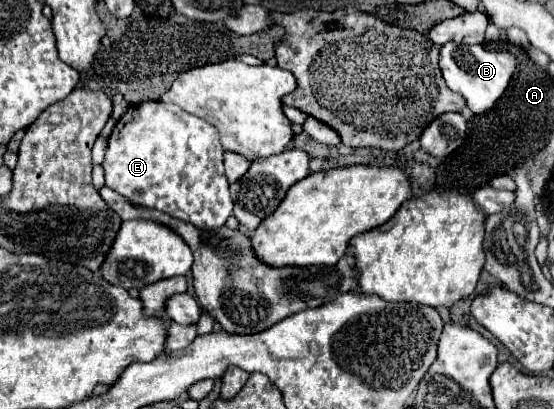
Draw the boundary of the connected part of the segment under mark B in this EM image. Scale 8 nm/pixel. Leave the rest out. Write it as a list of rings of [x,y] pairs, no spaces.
[[[446,43],[440,49],[440,69],[446,85],[468,101],[472,113],[486,113],[506,91],[516,69],[516,57],[508,51],[486,51],[482,45]]]

